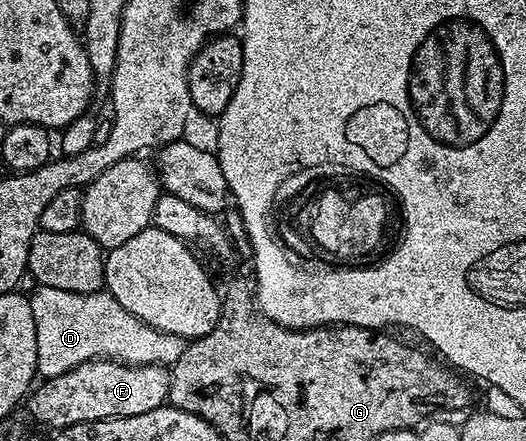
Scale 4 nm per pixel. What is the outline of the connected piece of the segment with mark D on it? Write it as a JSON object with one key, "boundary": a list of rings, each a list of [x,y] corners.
{"boundary":[[[37,286],[35,292],[29,294],[30,308],[36,326],[37,374],[41,378],[52,378],[76,368],[78,364],[92,359],[112,359],[119,363],[158,364],[172,366],[176,363],[187,347],[187,340],[178,335],[166,334],[150,325],[146,325],[140,318],[134,317],[128,310],[123,309],[113,295],[107,291],[94,294],[70,293],[62,289],[50,289]]]}

